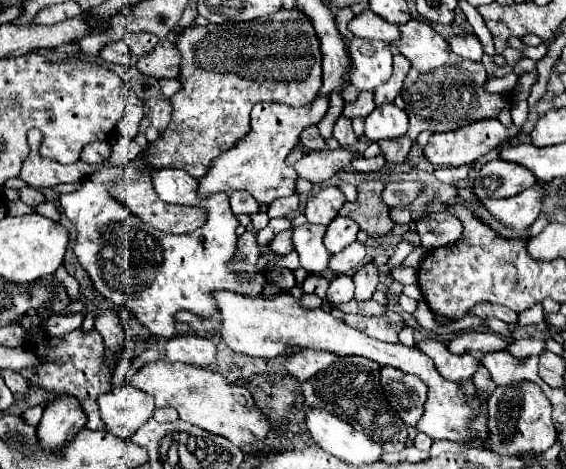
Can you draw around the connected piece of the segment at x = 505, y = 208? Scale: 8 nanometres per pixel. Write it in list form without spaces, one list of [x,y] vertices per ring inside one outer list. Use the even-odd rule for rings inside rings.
[[[532,186],[516,196],[502,200],[484,200],[490,214],[504,226],[514,232],[524,232],[538,218],[538,202],[542,198],[540,186]]]

